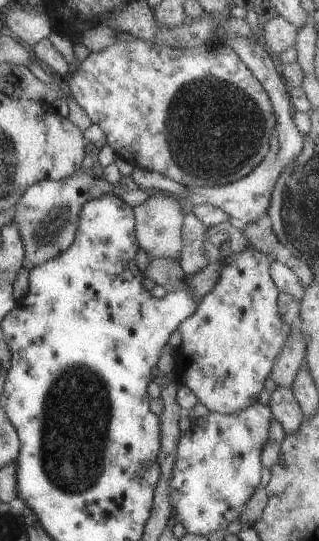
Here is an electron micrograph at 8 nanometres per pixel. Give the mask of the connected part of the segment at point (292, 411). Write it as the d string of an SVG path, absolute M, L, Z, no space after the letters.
M278 385L269 402L273 418L280 421L286 434L293 433L303 421L303 412L291 386Z

